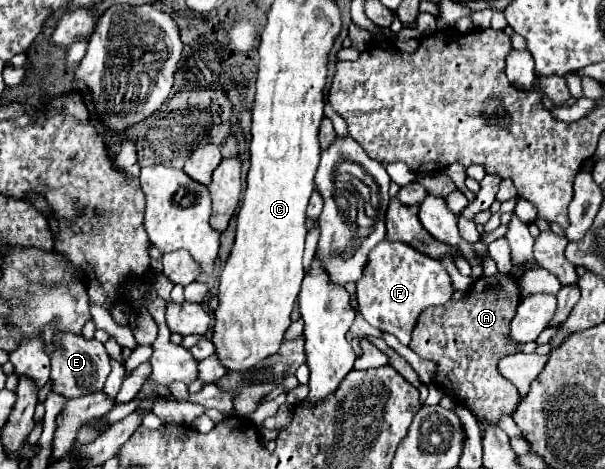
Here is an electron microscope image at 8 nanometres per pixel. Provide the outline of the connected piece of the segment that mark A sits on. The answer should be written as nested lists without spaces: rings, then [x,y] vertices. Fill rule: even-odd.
[[[482,276],[468,288],[462,300],[424,310],[412,332],[410,348],[436,366],[432,384],[450,394],[456,404],[470,408],[478,418],[480,432],[486,426],[496,426],[502,416],[512,414],[520,404],[518,388],[498,370],[500,358],[520,352],[520,342],[510,338],[510,322],[516,316],[518,304],[520,286],[514,276]]]

